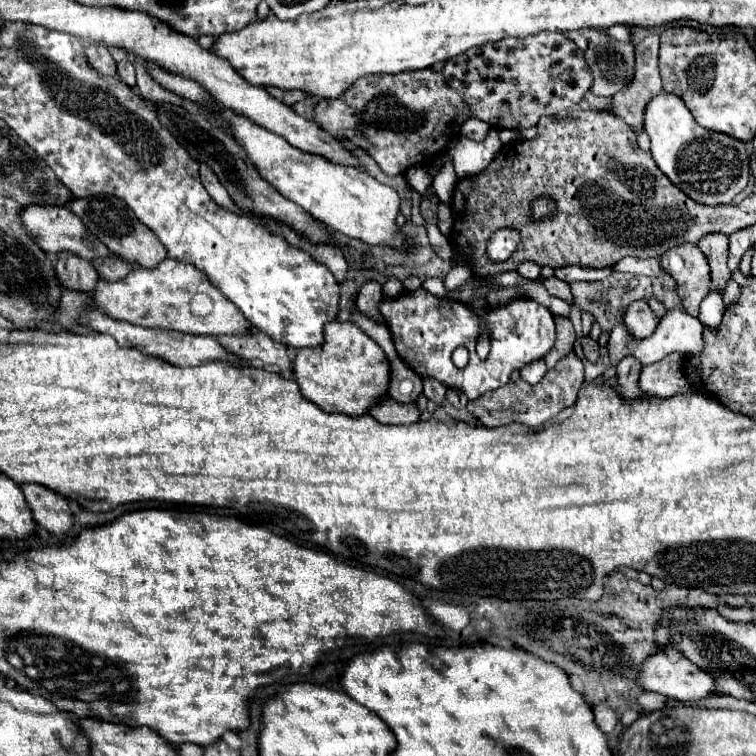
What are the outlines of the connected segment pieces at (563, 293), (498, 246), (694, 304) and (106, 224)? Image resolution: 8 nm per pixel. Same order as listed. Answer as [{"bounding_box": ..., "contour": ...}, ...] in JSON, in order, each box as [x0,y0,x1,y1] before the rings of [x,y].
[{"bounding_box":[540,276,572,302],"contour":[[[540,276],[540,282],[544,284],[544,288],[546,288],[546,290],[548,290],[552,296],[556,296],[556,298],[564,298],[564,300],[572,302],[570,286],[568,286],[566,282],[558,280],[556,276],[550,276],[550,278],[544,278],[544,276]]]},{"bounding_box":[488,230,520,260],"contour":[[[498,230],[490,240],[488,240],[488,256],[492,260],[506,260],[510,254],[516,250],[520,236],[516,230]]]},{"bounding_box":[662,244,712,316],"contour":[[[680,244],[662,256],[662,268],[676,280],[678,296],[690,316],[698,316],[700,302],[708,294],[712,280],[708,260],[696,244]]]},{"bounding_box":[70,196,166,268],"contour":[[[88,196],[88,198],[74,198],[70,202],[70,210],[92,230],[92,234],[96,234],[98,240],[102,240],[114,254],[118,254],[120,258],[126,258],[128,262],[134,262],[142,268],[154,268],[158,266],[164,258],[166,258],[166,248],[164,244],[156,238],[156,234],[144,226],[136,214],[124,206],[124,202],[120,198],[114,196]]]}]

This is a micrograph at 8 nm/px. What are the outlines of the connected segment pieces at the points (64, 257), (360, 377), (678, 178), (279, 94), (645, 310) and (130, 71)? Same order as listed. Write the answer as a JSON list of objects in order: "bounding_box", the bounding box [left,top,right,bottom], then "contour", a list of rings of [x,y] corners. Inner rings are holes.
[{"bounding_box":[56,252,98,292],"contour":[[[68,252],[58,254],[56,272],[58,272],[62,286],[76,290],[76,292],[92,292],[98,282],[96,270],[92,270],[92,264]]]},{"bounding_box":[294,322,390,418],"contour":[[[330,322],[324,328],[324,334],[324,348],[297,349],[294,374],[300,392],[304,392],[304,398],[324,408],[324,412],[338,412],[352,418],[368,414],[376,402],[388,396],[390,362],[384,350],[350,322]]]},{"bounding_box":[644,94,750,206],"contour":[[[658,94],[648,102],[644,112],[644,128],[650,136],[650,152],[658,168],[694,202],[706,206],[730,204],[740,194],[750,178],[746,144],[696,124],[686,104],[674,94]]]},{"bounding_box":[266,88,306,106],"contour":[[[266,88],[266,92],[268,92],[272,98],[280,100],[280,102],[284,102],[284,104],[288,104],[288,106],[292,106],[294,102],[300,102],[300,100],[304,100],[304,98],[306,98],[306,94],[304,94],[302,90],[280,90],[280,88]]]},{"bounding_box":[624,300,660,338],"contour":[[[636,300],[628,310],[624,324],[636,338],[648,338],[660,324],[660,318],[650,310],[646,300]]]},{"bounding_box":[118,60,136,86],"contour":[[[120,60],[118,62],[118,76],[120,80],[126,84],[126,86],[136,86],[136,72],[134,72],[134,66],[130,60]]]}]

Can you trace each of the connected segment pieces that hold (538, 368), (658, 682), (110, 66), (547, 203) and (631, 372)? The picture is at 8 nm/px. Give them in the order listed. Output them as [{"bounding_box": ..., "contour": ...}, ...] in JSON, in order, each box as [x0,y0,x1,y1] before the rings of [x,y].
[{"bounding_box":[520,360,548,384],"contour":[[[538,360],[538,362],[534,362],[534,364],[524,366],[524,370],[520,370],[520,376],[522,376],[528,384],[538,384],[538,382],[544,378],[546,370],[548,370],[548,368],[546,368],[544,360]]]},{"bounding_box":[638,652,716,702],"contour":[[[664,652],[654,654],[652,658],[648,658],[644,662],[644,666],[640,668],[640,676],[638,676],[638,684],[650,692],[658,692],[664,694],[672,700],[680,700],[680,702],[692,702],[692,700],[700,700],[700,698],[708,698],[716,694],[716,676],[710,674],[708,670],[700,670],[696,664],[692,664],[688,658],[678,658],[678,660],[670,660]]]},{"bounding_box":[88,46,116,76],"contour":[[[100,46],[92,56],[88,56],[92,68],[96,68],[104,76],[116,76],[116,62],[106,46]]]},{"bounding_box":[532,198,554,218],"contour":[[[540,198],[532,204],[532,216],[534,218],[548,216],[548,214],[552,214],[552,210],[554,210],[554,202],[550,198]]]},{"bounding_box":[616,356,646,402],"contour":[[[632,356],[624,358],[616,366],[616,388],[618,388],[624,402],[634,402],[638,398],[644,398],[646,392],[642,392],[642,388],[638,386],[640,370],[642,370],[640,360],[636,360]]]}]

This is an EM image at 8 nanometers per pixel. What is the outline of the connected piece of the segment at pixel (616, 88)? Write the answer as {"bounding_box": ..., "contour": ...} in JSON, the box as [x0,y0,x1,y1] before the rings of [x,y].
{"bounding_box":[566,30,634,96],"contour":[[[576,30],[576,34],[566,36],[572,38],[576,46],[580,46],[580,50],[586,54],[586,62],[594,74],[594,84],[590,90],[596,96],[612,96],[630,84],[634,76],[634,46],[630,42],[618,42],[608,36],[606,30]]]}

